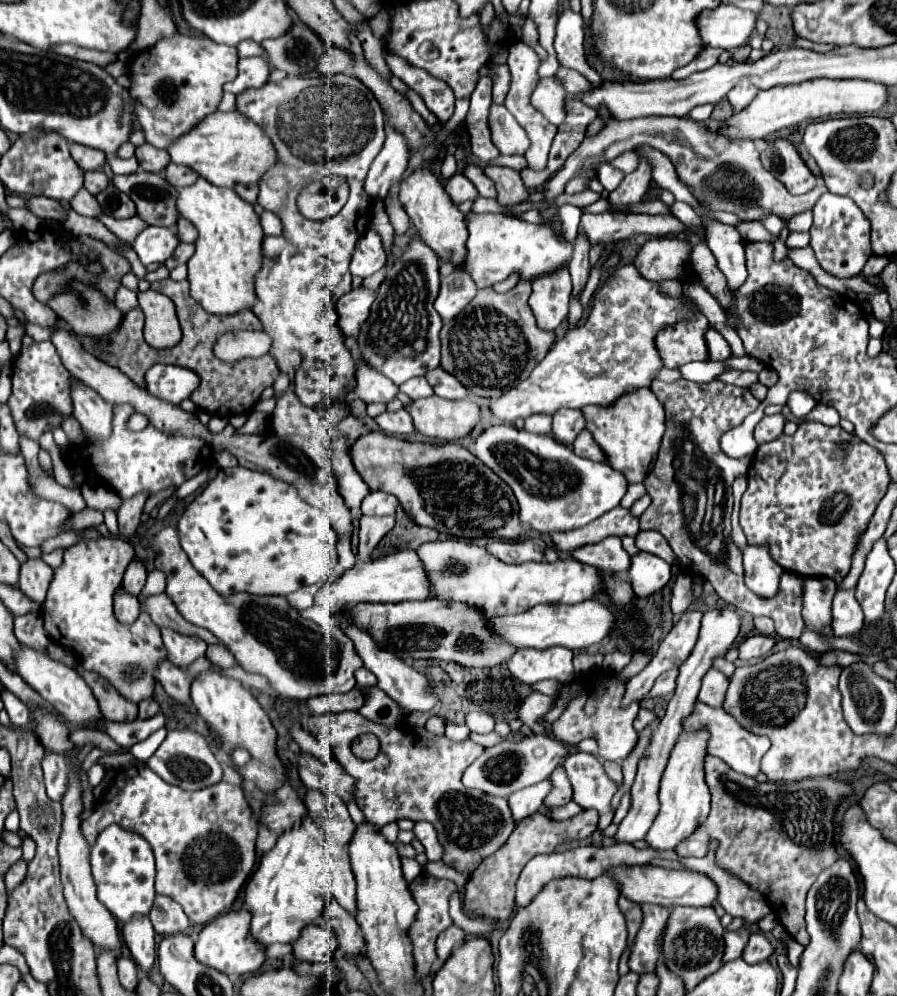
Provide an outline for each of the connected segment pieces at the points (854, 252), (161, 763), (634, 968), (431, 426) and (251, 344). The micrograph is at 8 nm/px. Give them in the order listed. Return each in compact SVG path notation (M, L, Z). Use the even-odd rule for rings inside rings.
M831 192L823 194L813 206L813 226L809 232L815 258L827 274L837 278L853 278L861 274L865 262L871 256L869 220L865 218L865 214L861 214L861 210L857 210L857 204L853 200L835 196Z
M179 728L171 730L167 734L163 744L157 748L157 752L147 760L147 766L153 768L155 774L159 774L165 782L179 786L183 790L201 790L201 788L213 786L223 776L223 766L211 752L209 742L201 734L195 734L189 730L179 730Z
M641 904L641 910L643 910L643 920L631 946L629 968L635 974L655 974L659 960L659 938L665 930L669 908Z
M433 394L413 400L405 410L409 410L417 432L447 442L467 436L479 420L479 406L469 398L445 400Z
M241 330L241 334L221 334L213 354L223 362L237 362L241 358L259 358L271 348L271 338L265 332Z

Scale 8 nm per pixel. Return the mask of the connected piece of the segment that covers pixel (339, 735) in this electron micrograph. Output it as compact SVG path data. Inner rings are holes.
M357 710L331 716L309 716L307 726L319 742L327 738L335 760L355 778L355 802L367 822L373 822L379 828L401 818L431 822L445 848L443 862L455 866L463 874L469 876L481 860L499 850L513 832L515 822L507 798L489 798L487 794L469 790L461 784L465 768L481 756L483 746L471 740L453 742L445 736L421 740L411 726L377 724L361 716ZM365 732L375 734L381 742L381 750L373 760L361 760L351 752L351 742Z

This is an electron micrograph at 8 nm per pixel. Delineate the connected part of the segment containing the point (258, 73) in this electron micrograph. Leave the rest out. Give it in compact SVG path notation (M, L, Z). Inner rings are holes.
M239 58L239 74L223 86L225 92L239 94L247 88L259 88L269 80L269 64L265 58Z

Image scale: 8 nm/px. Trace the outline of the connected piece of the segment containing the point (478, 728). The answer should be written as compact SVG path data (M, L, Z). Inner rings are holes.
M469 712L465 724L469 726L469 730L479 732L479 734L489 734L489 732L493 732L493 728L495 728L493 716L483 714L483 712Z

